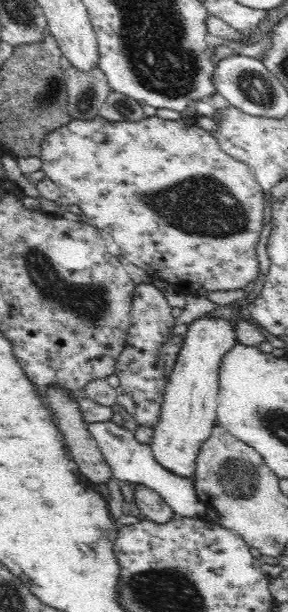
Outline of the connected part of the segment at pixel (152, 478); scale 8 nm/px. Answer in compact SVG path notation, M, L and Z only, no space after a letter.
M87 422L87 427L97 440L105 461L110 465L113 478L122 483L142 485L155 490L172 507L176 515L196 519L205 514L206 506L199 499L192 477L178 476L164 468L155 459L152 449L136 439L135 432L118 427L116 423Z

